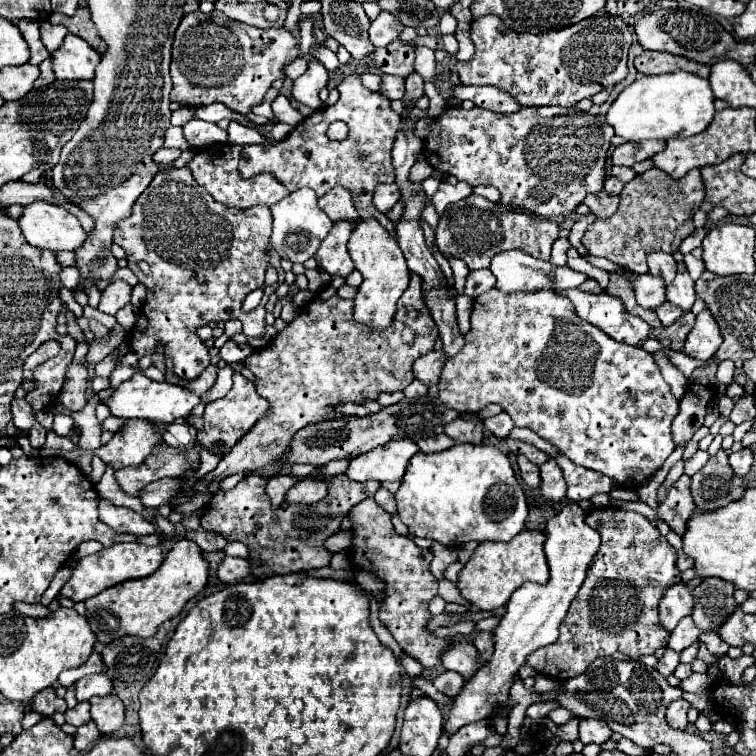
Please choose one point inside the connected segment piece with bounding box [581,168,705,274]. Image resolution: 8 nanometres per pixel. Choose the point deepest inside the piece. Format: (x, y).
(655, 212)

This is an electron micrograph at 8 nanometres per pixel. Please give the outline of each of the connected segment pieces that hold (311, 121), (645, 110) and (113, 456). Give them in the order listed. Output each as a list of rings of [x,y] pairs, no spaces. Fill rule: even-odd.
[[[349,74],[349,78],[343,78],[337,90],[341,92],[341,98],[333,106],[321,108],[301,120],[281,142],[247,144],[241,152],[239,174],[243,178],[271,174],[291,192],[307,186],[313,188],[317,196],[324,196],[335,186],[343,186],[351,192],[361,220],[375,218],[393,236],[395,224],[373,206],[371,196],[377,184],[393,182],[391,150],[401,124],[401,116],[391,110],[391,102],[383,94],[365,88],[357,74]],[[335,120],[341,120],[349,126],[349,136],[341,142],[329,140],[327,136],[327,128]]]
[[[673,72],[663,76],[639,76],[615,98],[607,112],[607,122],[615,128],[615,134],[627,142],[669,140],[703,132],[713,120],[713,112],[709,82],[689,72]]]
[[[131,418],[125,420],[125,426],[115,432],[105,446],[91,454],[97,454],[105,464],[111,464],[115,470],[119,470],[123,466],[143,464],[159,444],[163,444],[163,436],[153,422]]]

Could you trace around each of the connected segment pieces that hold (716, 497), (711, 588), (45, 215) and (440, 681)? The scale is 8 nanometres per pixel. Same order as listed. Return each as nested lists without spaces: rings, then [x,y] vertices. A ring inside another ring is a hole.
[[[723,450],[713,454],[691,478],[691,492],[699,510],[717,510],[729,500],[741,498],[745,488],[745,482],[733,474]]]
[[[705,578],[693,588],[693,610],[691,618],[703,632],[717,632],[725,620],[735,612],[733,586],[721,578]]]
[[[35,200],[23,206],[19,228],[31,246],[53,252],[75,250],[87,236],[75,216],[45,200]]]
[[[443,672],[441,676],[437,676],[433,681],[433,685],[439,692],[454,697],[465,686],[465,680],[457,672]]]

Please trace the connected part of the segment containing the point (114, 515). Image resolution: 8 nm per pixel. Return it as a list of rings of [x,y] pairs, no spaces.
[[[105,498],[99,500],[99,518],[107,526],[111,526],[115,532],[127,532],[127,534],[135,534],[135,536],[155,532],[155,526],[151,522],[147,522],[141,514],[137,514],[129,508],[123,508],[123,506],[115,506]]]

